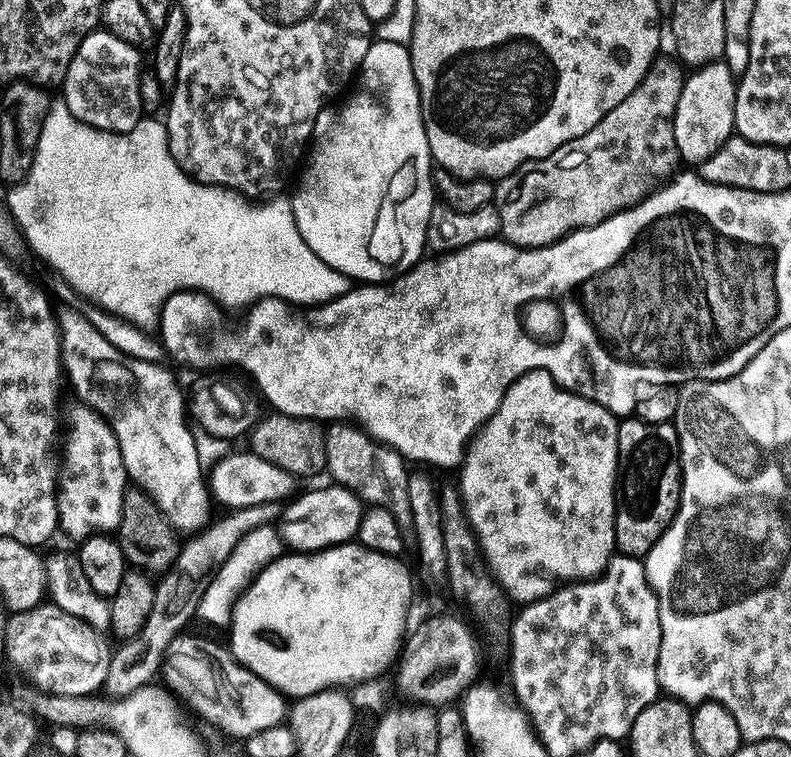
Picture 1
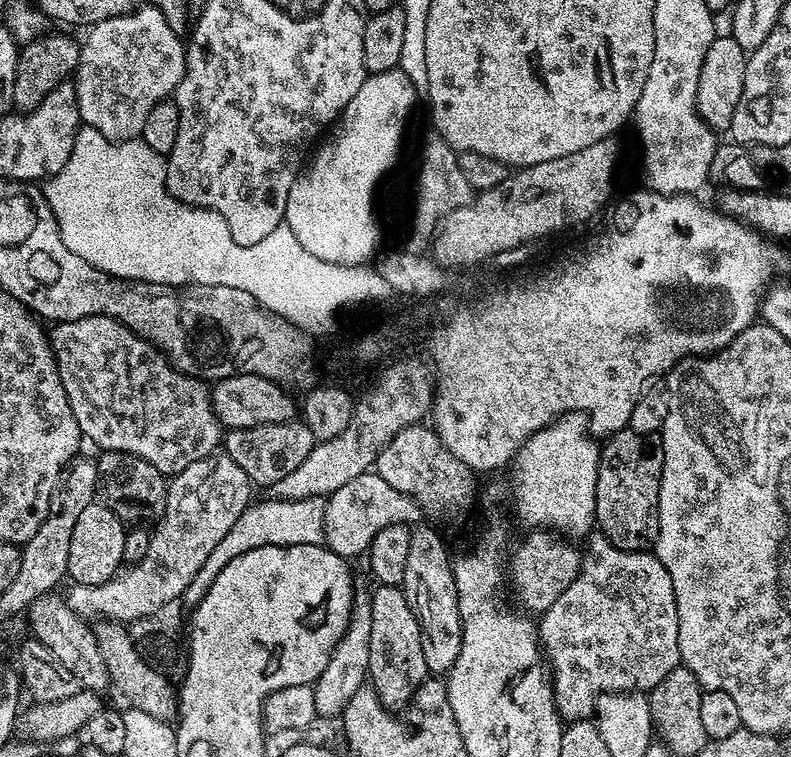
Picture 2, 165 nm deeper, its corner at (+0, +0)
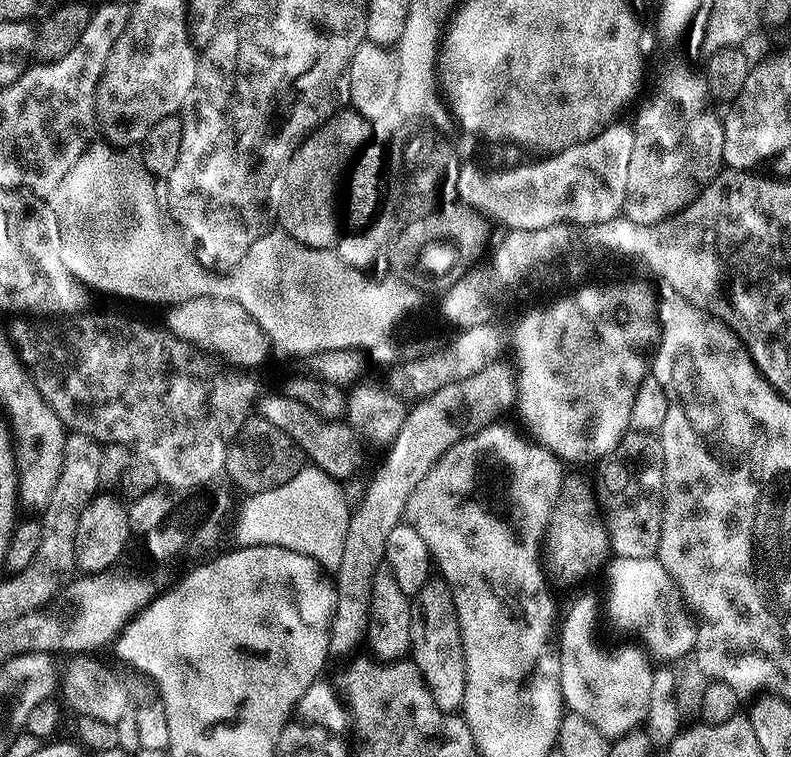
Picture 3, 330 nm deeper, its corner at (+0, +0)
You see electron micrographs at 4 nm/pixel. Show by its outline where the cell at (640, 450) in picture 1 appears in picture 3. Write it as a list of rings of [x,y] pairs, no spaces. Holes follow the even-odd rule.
[[[629,431],[595,468],[594,495],[608,531],[611,555],[655,557],[660,550],[664,521],[664,449],[659,439],[651,432]]]

